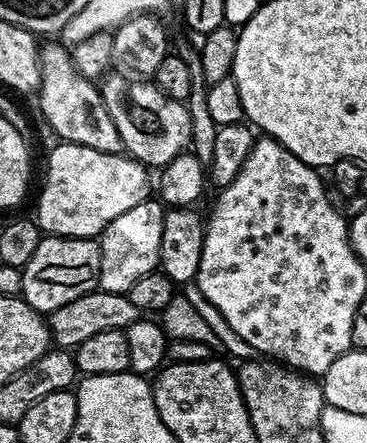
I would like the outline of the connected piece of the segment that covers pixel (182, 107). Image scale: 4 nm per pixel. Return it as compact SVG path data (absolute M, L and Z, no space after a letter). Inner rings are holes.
M112 76L103 78L104 85L99 90L110 119L114 119L114 127L118 127L118 135L122 135L127 156L136 158L145 167L163 167L191 146L190 115L185 102L170 99L151 80Z

